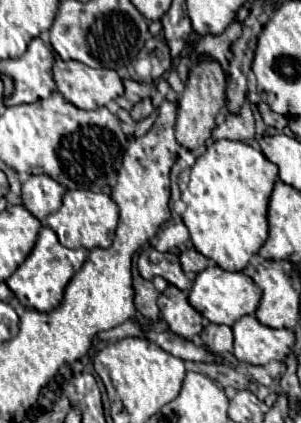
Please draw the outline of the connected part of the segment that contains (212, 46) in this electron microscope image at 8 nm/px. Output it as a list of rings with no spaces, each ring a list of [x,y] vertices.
[[[232,21],[220,35],[200,37],[196,55],[208,55],[208,57],[214,57],[218,63],[226,65],[226,61],[230,61],[230,41],[238,37],[238,29],[242,29],[242,25],[238,21]]]

